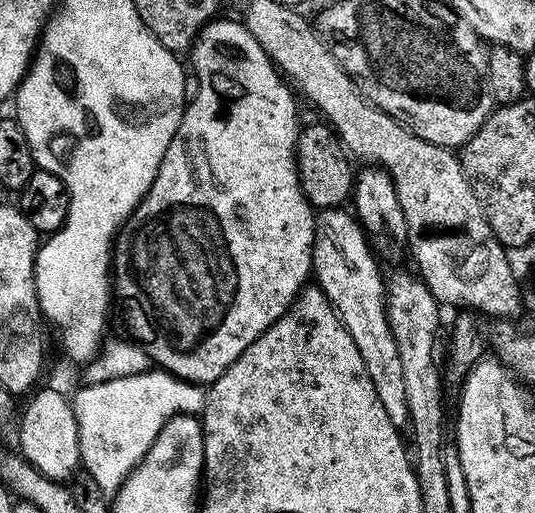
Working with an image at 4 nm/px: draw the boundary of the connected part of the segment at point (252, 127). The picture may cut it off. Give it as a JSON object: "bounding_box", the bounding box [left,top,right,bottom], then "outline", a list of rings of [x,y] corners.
{"bounding_box":[113,19,316,386],"outline":[[[213,19],[204,26],[199,32],[199,39],[190,49],[189,57],[195,67],[192,68],[193,74],[199,80],[197,98],[190,100],[184,107],[181,122],[169,142],[169,150],[165,150],[165,158],[161,158],[153,186],[149,186],[113,241],[113,296],[118,307],[120,304],[127,315],[127,328],[132,332],[130,335],[142,345],[162,371],[200,386],[210,386],[217,378],[221,378],[228,366],[237,362],[239,355],[265,329],[273,326],[277,318],[291,309],[295,297],[303,291],[312,275],[311,255],[315,241],[316,213],[301,190],[299,167],[295,164],[295,143],[301,127],[299,112],[295,109],[296,93],[289,87],[278,67],[271,63],[257,38],[249,34],[246,26],[238,19],[223,19]]]}

